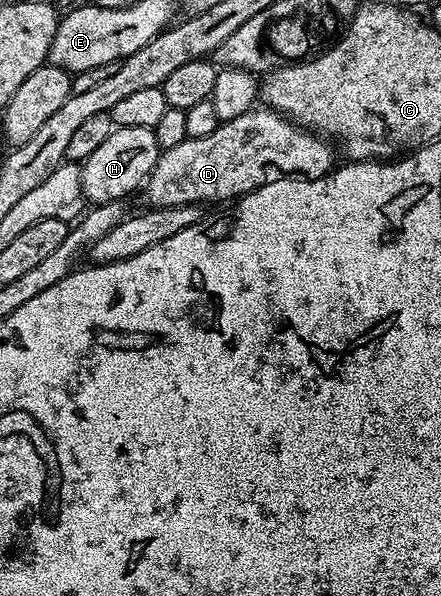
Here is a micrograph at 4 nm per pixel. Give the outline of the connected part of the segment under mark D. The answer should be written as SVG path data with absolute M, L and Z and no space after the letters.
M253 109L242 113L242 117L225 119L210 137L187 138L182 145L160 152L154 169L148 174L146 192L148 203L154 207L181 207L182 205L205 205L204 203L224 203L235 201L241 195L248 195L270 181L283 179L323 179L333 170L333 144L321 136L306 131L286 116L271 109Z

